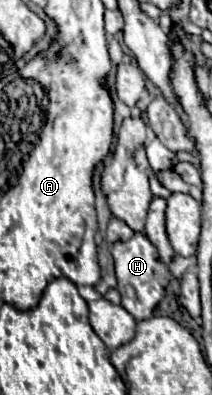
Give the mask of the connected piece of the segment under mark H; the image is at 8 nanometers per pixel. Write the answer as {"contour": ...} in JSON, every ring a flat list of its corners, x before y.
{"contour":[[134,233,128,241,114,243,112,245,112,257,114,257,114,265,116,265,118,291,122,295,122,307,136,321,152,317,152,309,164,297,164,289,166,289,168,281,172,279,170,269,158,261,158,253,144,233]]}

